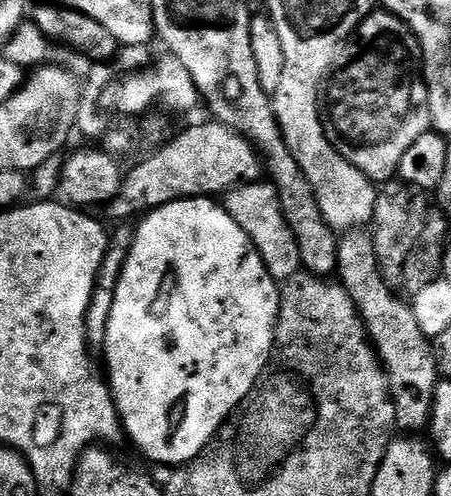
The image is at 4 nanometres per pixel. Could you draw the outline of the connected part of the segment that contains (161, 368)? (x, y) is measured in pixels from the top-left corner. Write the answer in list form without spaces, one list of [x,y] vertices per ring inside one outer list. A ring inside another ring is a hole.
[[[212,197],[184,198],[151,210],[140,219],[141,227],[136,227],[133,235],[133,247],[126,258],[125,267],[119,276],[118,287],[115,288],[115,300],[111,307],[110,320],[107,321],[106,342],[103,358],[109,365],[107,381],[113,391],[113,401],[117,404],[117,412],[121,416],[124,433],[153,462],[162,462],[168,468],[184,466],[186,462],[194,462],[204,452],[222,426],[228,422],[233,411],[245,401],[245,397],[253,390],[261,379],[261,373],[269,365],[275,349],[277,337],[277,318],[281,314],[281,292],[276,278],[269,272],[261,253],[253,246],[253,241],[243,232],[240,224],[226,212],[224,205]],[[153,250],[169,250],[169,258],[165,254],[153,254]]]

